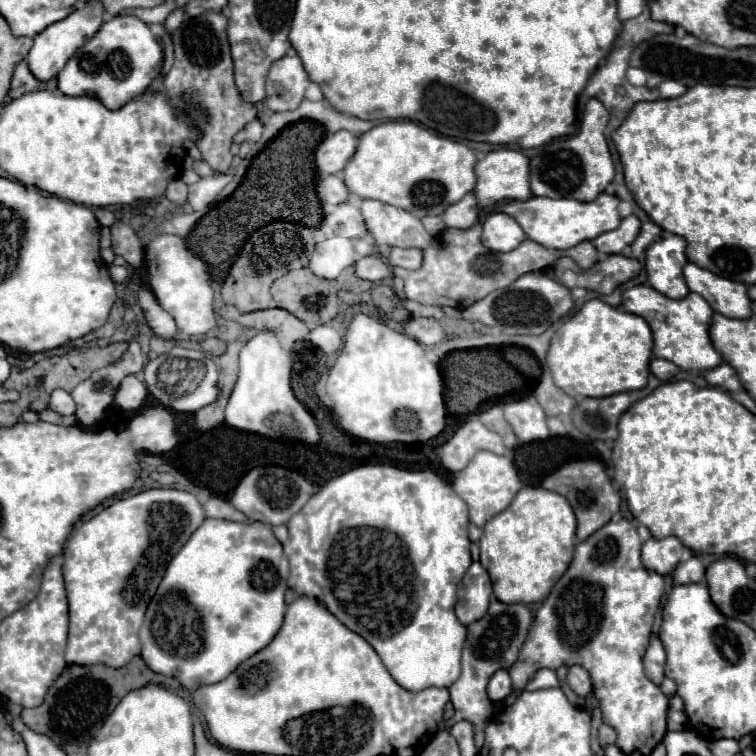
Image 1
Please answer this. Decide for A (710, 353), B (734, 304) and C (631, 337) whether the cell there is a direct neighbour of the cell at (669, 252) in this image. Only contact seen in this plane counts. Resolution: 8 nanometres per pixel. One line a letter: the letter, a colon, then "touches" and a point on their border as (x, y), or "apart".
A: touches (665, 294)
B: touches (685, 279)
C: apart

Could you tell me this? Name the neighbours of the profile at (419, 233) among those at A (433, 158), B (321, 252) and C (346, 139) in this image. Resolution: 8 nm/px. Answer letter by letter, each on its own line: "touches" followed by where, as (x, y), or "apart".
A: touches (400, 207)
B: apart
C: apart

